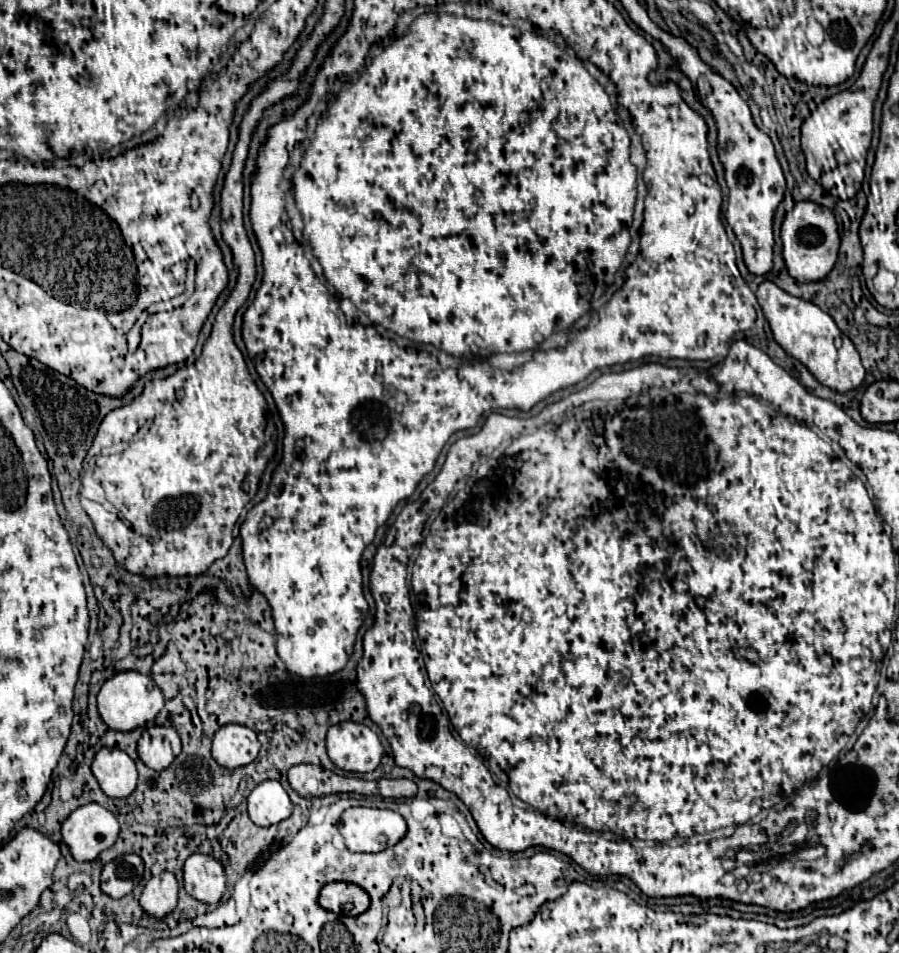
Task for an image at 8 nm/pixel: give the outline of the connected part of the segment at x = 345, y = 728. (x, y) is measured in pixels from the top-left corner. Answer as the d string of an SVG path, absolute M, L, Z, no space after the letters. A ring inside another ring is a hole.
M341 722L327 732L327 752L331 762L347 772L373 772L383 756L379 736L357 722Z

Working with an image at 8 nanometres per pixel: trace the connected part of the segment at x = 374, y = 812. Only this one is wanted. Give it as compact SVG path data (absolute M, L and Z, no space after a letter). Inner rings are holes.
M359 806L341 814L339 832L351 852L381 852L405 838L407 822L393 810Z

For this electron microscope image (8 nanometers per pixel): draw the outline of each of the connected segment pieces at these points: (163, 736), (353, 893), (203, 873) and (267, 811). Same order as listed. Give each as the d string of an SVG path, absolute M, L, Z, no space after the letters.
M151 726L141 734L137 754L147 768L165 770L181 754L181 738L171 726Z
M331 882L321 890L319 904L331 912L337 914L349 914L349 916L359 916L371 906L369 894L357 886L357 884L347 884L347 882Z
M191 854L185 862L185 890L199 902L217 904L225 894L225 870L209 854Z
M277 780L261 782L247 798L249 816L259 826L279 824L293 812L293 802Z

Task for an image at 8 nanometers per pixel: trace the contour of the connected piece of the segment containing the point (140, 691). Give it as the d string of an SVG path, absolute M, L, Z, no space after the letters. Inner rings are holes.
M119 672L107 678L97 694L97 708L103 722L111 730L119 730L119 732L129 732L139 726L145 726L147 722L155 720L155 716L163 706L165 702L159 686L153 682L151 676L145 676L139 672Z

